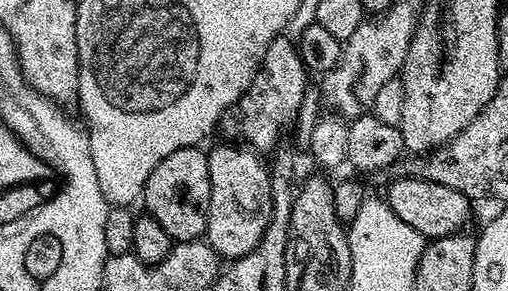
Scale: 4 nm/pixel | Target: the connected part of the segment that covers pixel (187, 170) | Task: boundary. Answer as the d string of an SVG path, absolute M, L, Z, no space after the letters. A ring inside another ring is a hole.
M190 146L181 148L157 168L149 176L149 180L143 185L141 195L141 206L144 206L146 213L165 228L165 232L173 240L179 240L184 237L183 226L202 227L205 222L205 188L209 187L209 164L208 155L202 154L199 146Z

